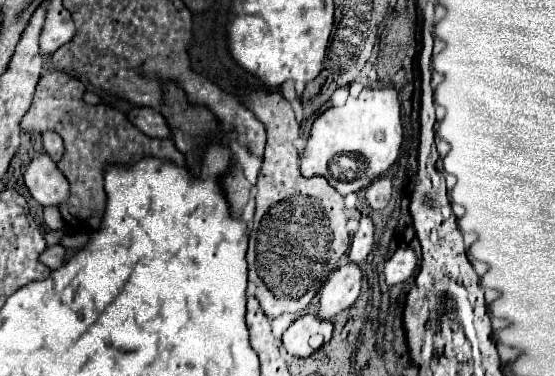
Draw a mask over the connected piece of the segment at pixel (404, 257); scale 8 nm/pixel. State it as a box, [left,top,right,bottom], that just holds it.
[383,249,417,287]

